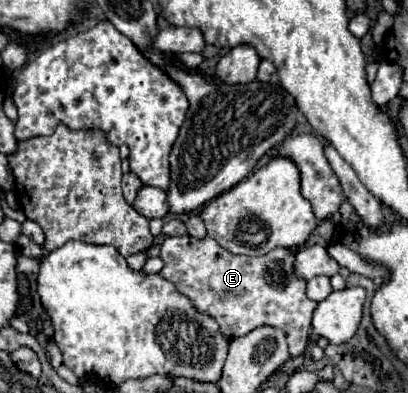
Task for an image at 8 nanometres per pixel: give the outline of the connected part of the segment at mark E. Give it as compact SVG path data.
M184 234L180 238L166 238L160 246L160 258L164 260L164 268L160 270L160 276L174 282L178 292L190 296L198 310L204 310L210 316L214 316L222 328L222 334L226 334L228 340L232 340L234 336L244 336L256 326L270 324L286 332L290 356L298 356L304 352L310 336L312 314L318 302L306 296L306 280L300 278L294 270L294 258L296 258L294 248L274 248L264 256L244 256L244 254L226 252L214 238L208 236L194 238L190 234Z

